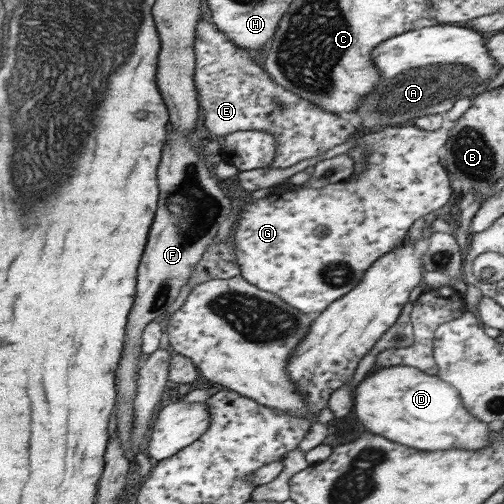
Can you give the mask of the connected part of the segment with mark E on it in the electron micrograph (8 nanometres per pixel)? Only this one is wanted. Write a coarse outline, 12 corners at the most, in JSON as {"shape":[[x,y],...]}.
{"shape":[[201,18],[203,125],[277,135],[291,168],[360,133]]}

